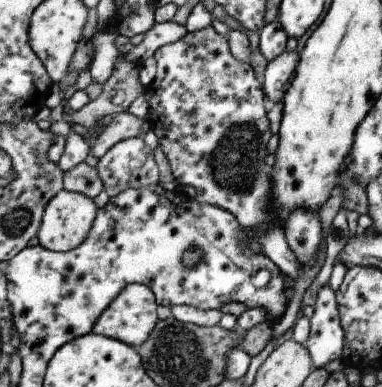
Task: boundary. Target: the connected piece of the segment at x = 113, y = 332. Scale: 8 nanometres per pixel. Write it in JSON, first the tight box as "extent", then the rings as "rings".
{"extent":[91,283,159,348],"rings":[[[132,283],[125,286],[118,293],[118,296],[110,301],[106,310],[100,314],[98,320],[94,323],[91,331],[119,340],[131,347],[139,348],[141,344],[146,342],[159,321],[156,310],[158,310],[158,304],[152,290],[143,284]]]}

